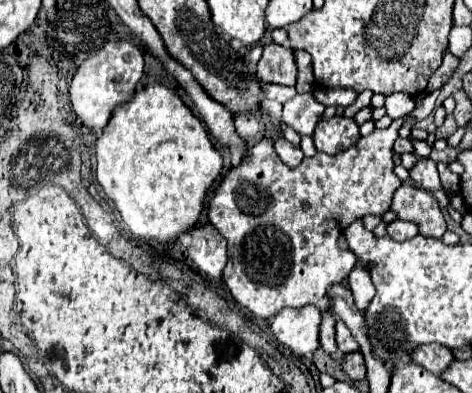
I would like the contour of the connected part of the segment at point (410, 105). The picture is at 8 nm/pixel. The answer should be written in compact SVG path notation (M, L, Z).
M393 93L393 95L385 97L385 111L393 119L407 117L413 109L415 109L415 99L407 93Z

